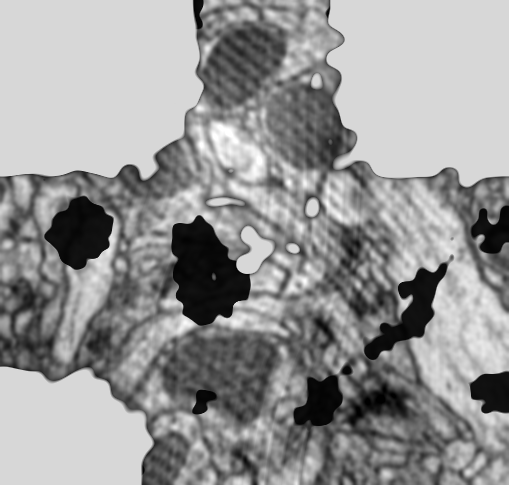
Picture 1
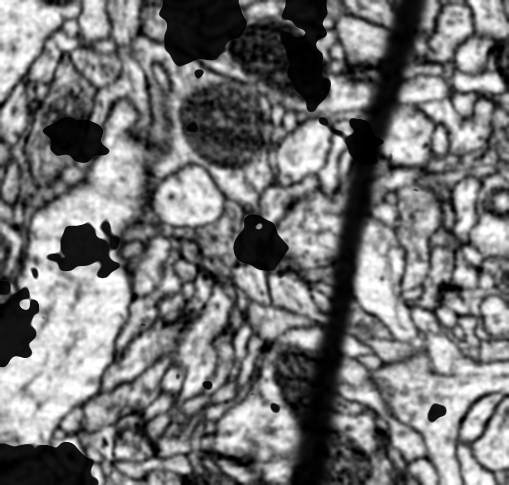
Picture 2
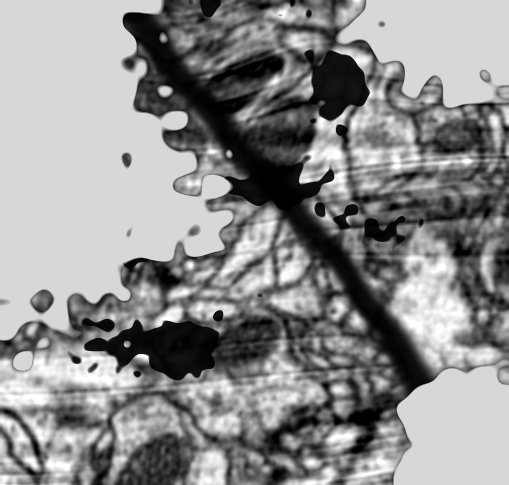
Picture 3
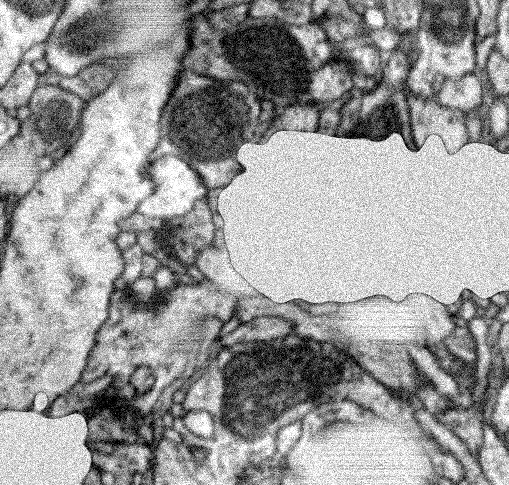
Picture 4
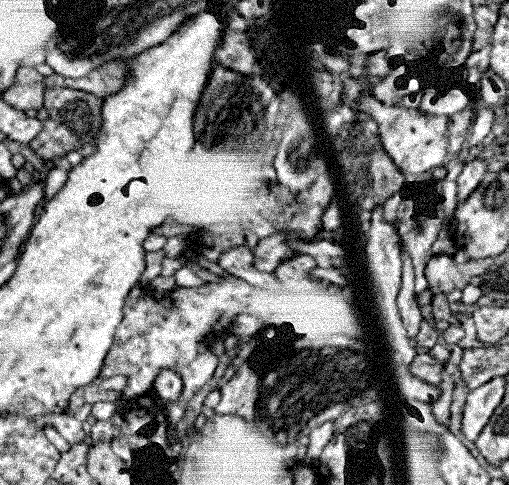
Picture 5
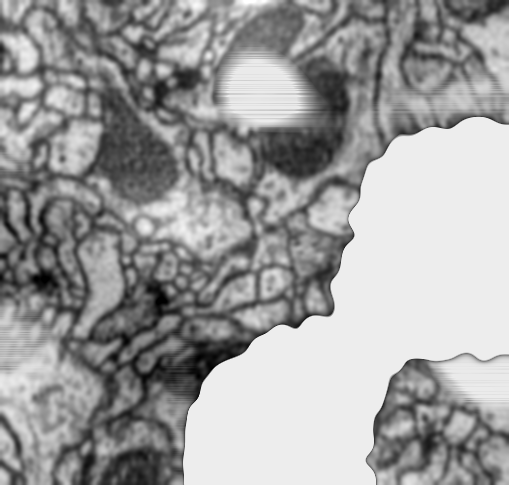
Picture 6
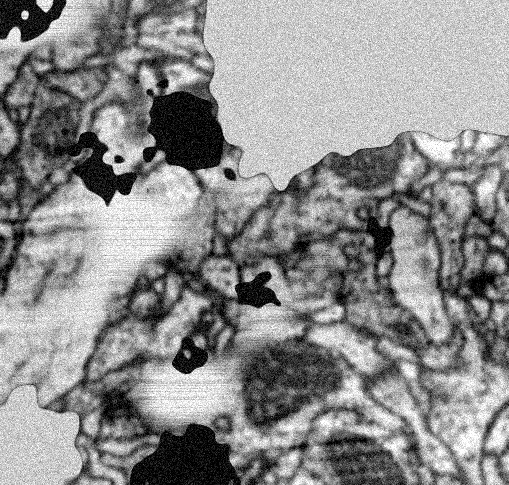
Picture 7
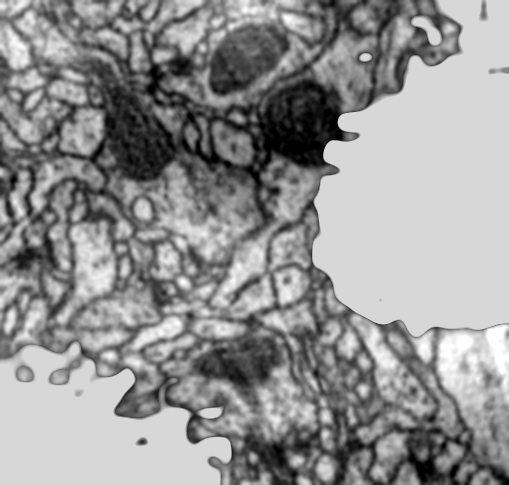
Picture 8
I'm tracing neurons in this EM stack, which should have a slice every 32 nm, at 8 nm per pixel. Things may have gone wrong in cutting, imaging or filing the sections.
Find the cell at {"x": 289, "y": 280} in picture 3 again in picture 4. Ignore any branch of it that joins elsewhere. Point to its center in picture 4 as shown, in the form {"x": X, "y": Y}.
{"x": 209, "y": 261}

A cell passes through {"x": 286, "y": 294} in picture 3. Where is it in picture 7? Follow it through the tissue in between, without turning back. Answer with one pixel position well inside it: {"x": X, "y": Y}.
{"x": 240, "y": 315}

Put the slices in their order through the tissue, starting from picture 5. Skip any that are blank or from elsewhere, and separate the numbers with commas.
5, 4, 1, 7, 2, 6, 8, 3

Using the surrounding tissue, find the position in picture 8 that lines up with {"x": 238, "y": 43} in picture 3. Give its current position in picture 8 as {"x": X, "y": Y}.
{"x": 245, "y": 10}

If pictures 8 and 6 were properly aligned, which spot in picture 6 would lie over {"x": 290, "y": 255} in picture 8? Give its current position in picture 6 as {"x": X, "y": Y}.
{"x": 272, "y": 258}

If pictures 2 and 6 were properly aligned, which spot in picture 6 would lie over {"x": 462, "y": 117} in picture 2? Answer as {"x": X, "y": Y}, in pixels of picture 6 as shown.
{"x": 25, "y": 124}

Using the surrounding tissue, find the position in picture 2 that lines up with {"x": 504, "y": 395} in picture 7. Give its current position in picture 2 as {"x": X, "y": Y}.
{"x": 477, "y": 387}

